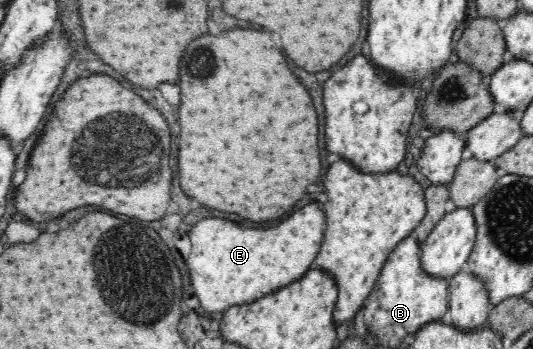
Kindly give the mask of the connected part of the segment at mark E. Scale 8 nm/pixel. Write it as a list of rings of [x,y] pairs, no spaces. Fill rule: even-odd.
[[[309,204],[297,212],[293,212],[287,220],[273,228],[245,228],[237,222],[221,220],[221,218],[205,218],[193,226],[189,232],[193,252],[187,258],[191,284],[195,288],[195,296],[199,298],[205,312],[221,312],[227,308],[242,306],[247,302],[255,302],[259,298],[282,290],[288,284],[296,282],[312,268],[315,256],[321,248],[325,234],[325,214],[317,204]]]

